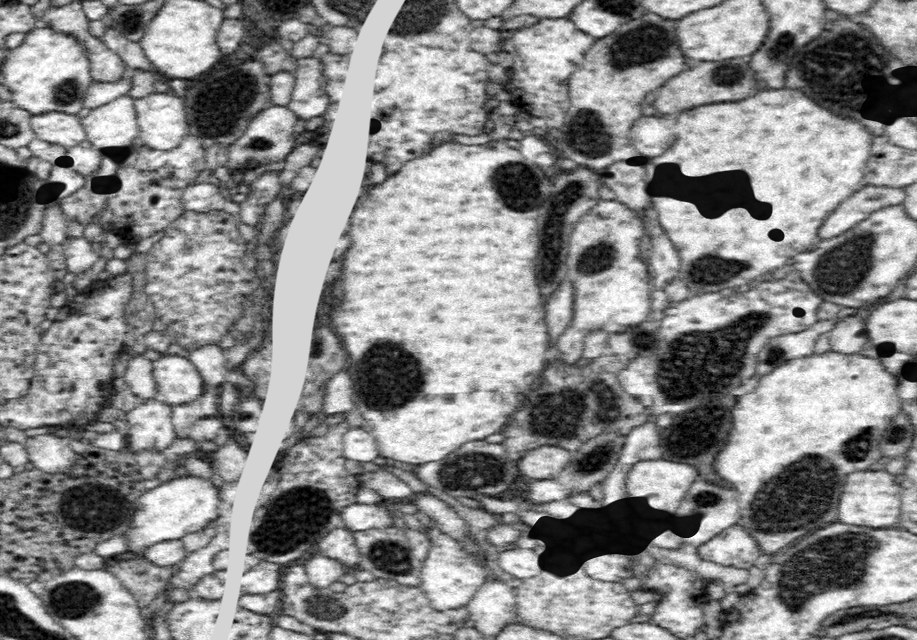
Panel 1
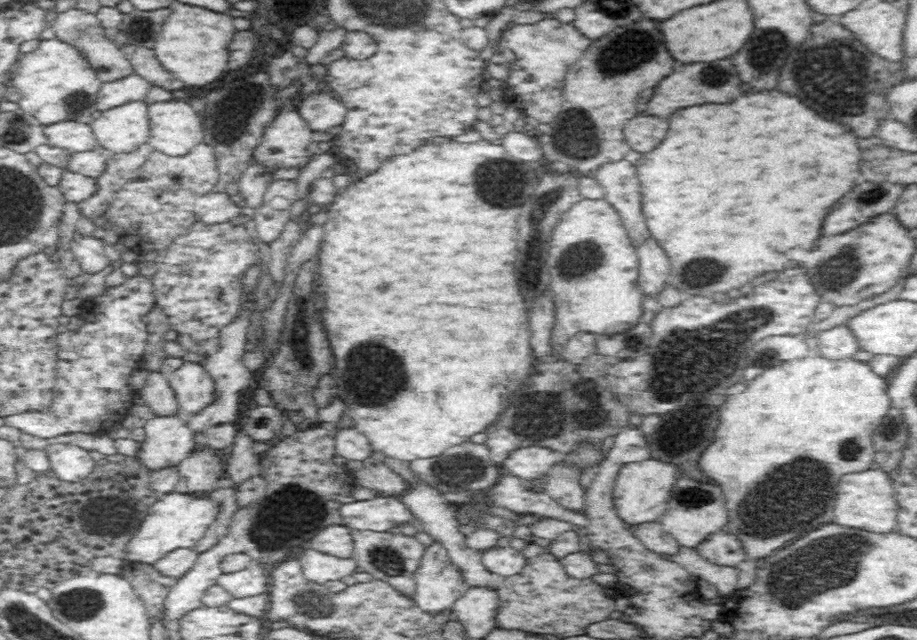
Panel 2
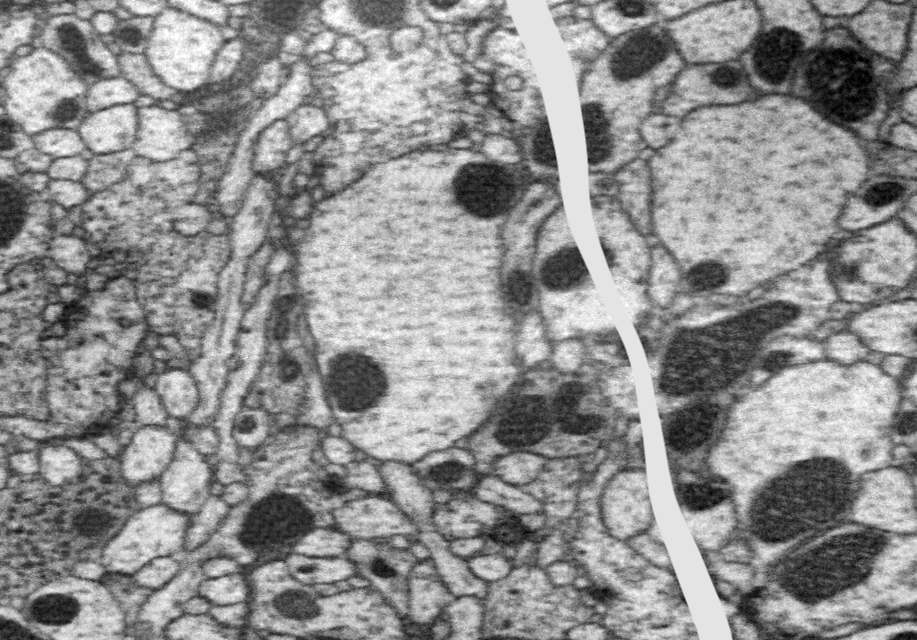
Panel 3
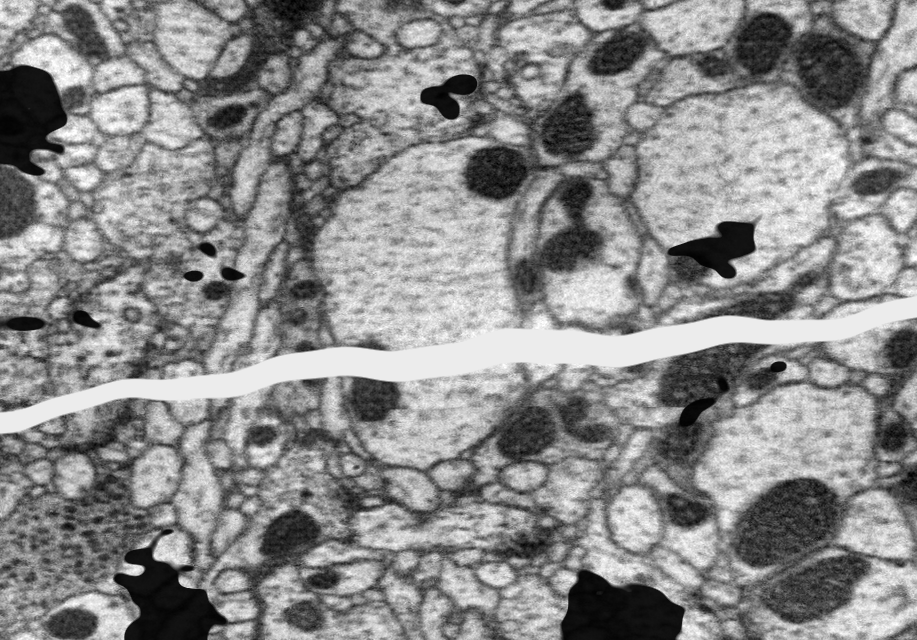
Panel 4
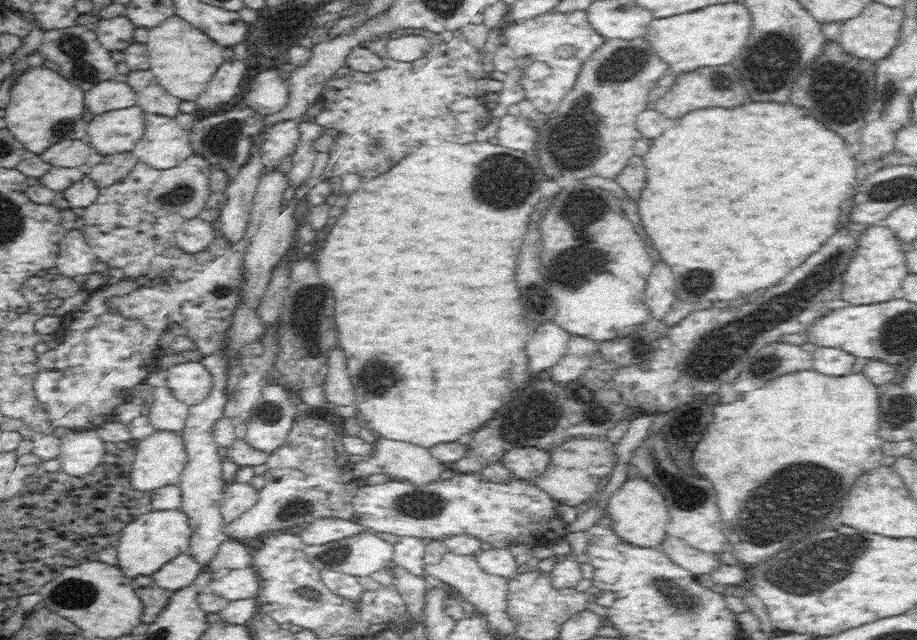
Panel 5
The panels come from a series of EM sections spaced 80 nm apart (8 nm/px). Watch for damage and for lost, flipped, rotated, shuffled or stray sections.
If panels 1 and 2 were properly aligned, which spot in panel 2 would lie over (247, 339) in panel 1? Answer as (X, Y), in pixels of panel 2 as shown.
(265, 345)

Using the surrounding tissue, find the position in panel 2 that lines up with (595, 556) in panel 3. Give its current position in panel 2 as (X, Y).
(606, 553)

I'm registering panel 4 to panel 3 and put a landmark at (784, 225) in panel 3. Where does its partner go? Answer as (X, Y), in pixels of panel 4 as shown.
(771, 213)

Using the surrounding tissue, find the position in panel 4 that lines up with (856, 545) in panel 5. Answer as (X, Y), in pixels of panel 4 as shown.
(851, 571)

